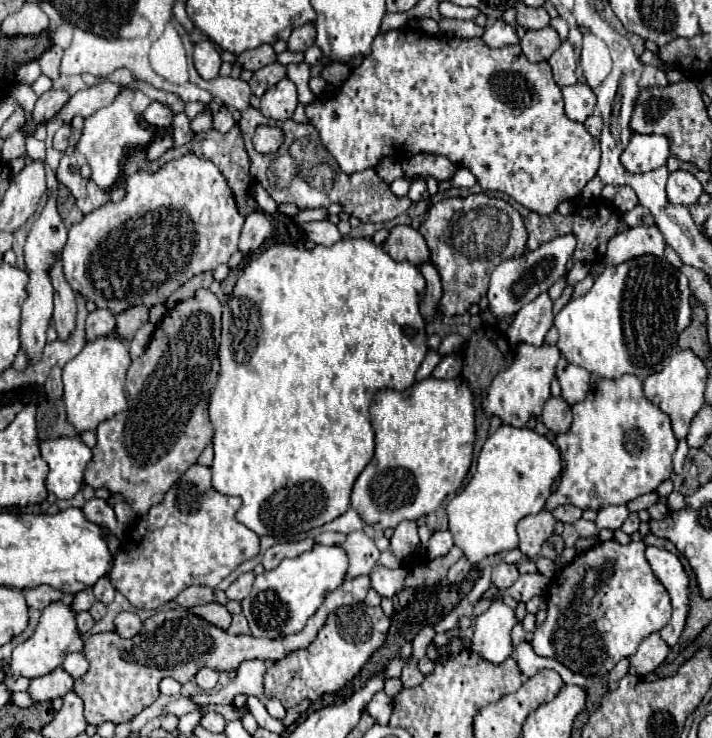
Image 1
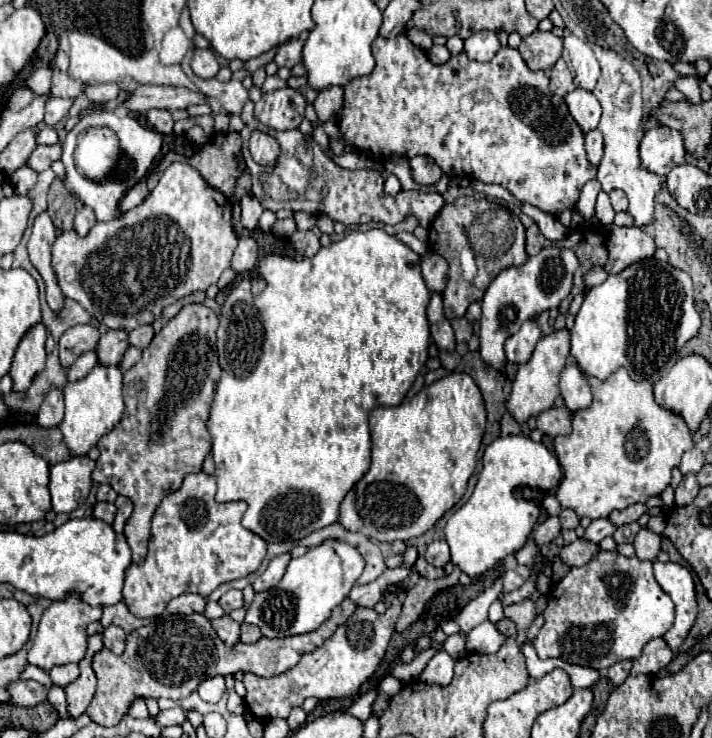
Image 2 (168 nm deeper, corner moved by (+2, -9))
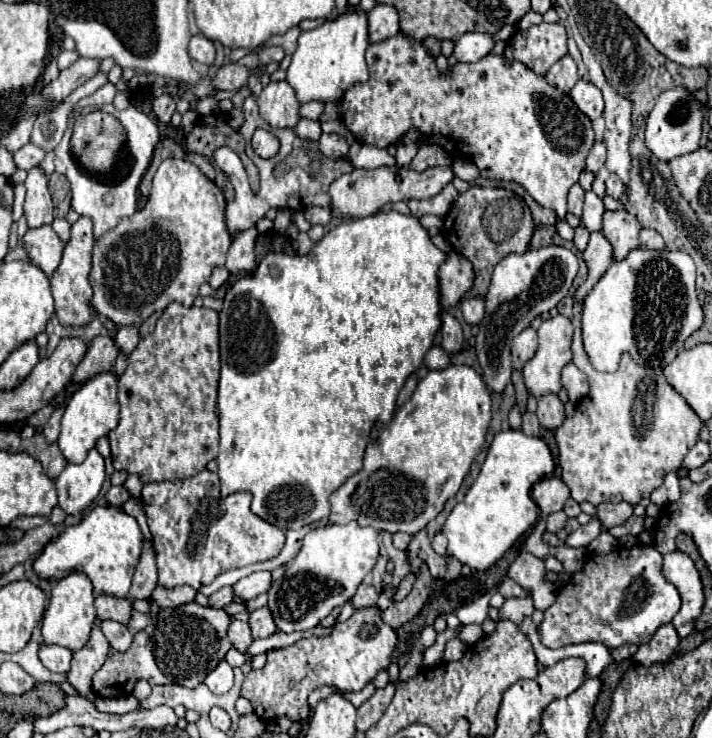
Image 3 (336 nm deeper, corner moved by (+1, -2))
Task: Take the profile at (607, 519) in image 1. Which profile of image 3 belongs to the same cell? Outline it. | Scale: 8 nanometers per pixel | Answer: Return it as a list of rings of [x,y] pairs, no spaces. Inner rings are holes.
[[[593,517],[587,525],[581,525],[577,531],[573,531],[567,537],[565,545],[569,545],[569,547],[587,547],[599,533],[603,533],[603,525],[597,517]]]

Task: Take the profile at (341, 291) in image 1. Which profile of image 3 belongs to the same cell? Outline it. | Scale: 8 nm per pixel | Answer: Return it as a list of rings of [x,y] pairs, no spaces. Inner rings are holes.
[[[389,211],[389,213],[379,213],[379,215],[371,215],[371,217],[363,217],[363,219],[351,219],[351,221],[345,221],[341,225],[337,225],[335,229],[331,229],[321,241],[315,243],[315,247],[311,249],[306,255],[285,255],[285,253],[267,253],[261,263],[257,265],[257,271],[253,275],[245,275],[241,277],[225,295],[223,299],[223,311],[219,313],[219,343],[221,343],[221,379],[219,379],[219,397],[217,397],[217,409],[219,409],[219,457],[217,457],[217,465],[219,465],[219,479],[221,479],[221,495],[227,497],[229,493],[237,493],[237,491],[249,491],[253,495],[253,501],[251,501],[251,511],[265,519],[267,523],[287,531],[287,529],[301,529],[305,525],[311,525],[315,521],[321,521],[325,517],[329,517],[331,513],[331,507],[329,507],[329,495],[339,489],[349,477],[353,477],[361,467],[363,467],[363,453],[365,453],[365,447],[369,443],[369,433],[371,433],[371,427],[375,423],[383,423],[385,421],[391,421],[393,417],[393,411],[395,411],[395,401],[397,401],[397,395],[405,383],[405,379],[423,363],[423,357],[425,353],[431,349],[433,345],[433,337],[435,337],[435,331],[441,327],[441,319],[437,317],[437,313],[441,311],[441,305],[439,305],[439,289],[437,289],[437,269],[439,265],[445,261],[445,253],[439,251],[431,239],[429,239],[429,233],[419,225],[419,219],[417,217],[411,217],[411,215],[401,215],[397,211]]]

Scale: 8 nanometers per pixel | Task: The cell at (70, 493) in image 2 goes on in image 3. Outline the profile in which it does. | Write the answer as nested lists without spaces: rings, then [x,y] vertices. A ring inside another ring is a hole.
[[[91,449],[83,463],[67,463],[55,479],[59,507],[65,513],[81,513],[101,491],[105,481],[103,457]]]

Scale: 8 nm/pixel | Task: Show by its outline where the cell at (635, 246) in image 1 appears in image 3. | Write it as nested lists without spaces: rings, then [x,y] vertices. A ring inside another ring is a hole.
[[[605,211],[603,215],[603,235],[613,245],[613,259],[621,261],[629,251],[639,247],[641,223],[629,211]]]

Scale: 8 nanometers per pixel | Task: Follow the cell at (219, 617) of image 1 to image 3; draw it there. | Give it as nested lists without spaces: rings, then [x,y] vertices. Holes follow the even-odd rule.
[[[231,617],[231,625],[229,625],[229,631],[227,631],[227,637],[233,643],[233,647],[239,649],[239,651],[247,651],[247,647],[253,641],[249,625],[245,621],[235,619],[235,617]]]

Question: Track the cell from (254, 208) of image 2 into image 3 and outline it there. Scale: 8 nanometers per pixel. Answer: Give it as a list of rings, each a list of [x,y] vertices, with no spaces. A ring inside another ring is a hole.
[[[251,227],[247,231],[243,231],[233,245],[229,247],[226,257],[225,268],[231,273],[253,273],[255,271],[255,241],[259,233],[255,227]]]

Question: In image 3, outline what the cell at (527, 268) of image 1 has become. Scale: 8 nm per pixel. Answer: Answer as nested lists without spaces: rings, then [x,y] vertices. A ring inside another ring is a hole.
[[[559,245],[529,249],[521,255],[507,255],[495,265],[489,291],[485,295],[485,317],[477,333],[477,359],[491,391],[503,391],[511,381],[511,353],[509,345],[517,333],[541,313],[551,311],[571,289],[577,275],[579,261],[573,251]]]

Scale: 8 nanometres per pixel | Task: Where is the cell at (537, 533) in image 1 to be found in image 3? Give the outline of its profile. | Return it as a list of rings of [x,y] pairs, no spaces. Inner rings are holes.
[[[555,511],[547,517],[547,531],[551,533],[559,533],[563,527],[565,527],[565,521],[567,521],[567,515],[563,511]]]

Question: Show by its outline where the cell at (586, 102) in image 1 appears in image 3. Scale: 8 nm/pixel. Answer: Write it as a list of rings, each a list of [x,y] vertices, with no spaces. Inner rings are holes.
[[[579,79],[579,81],[575,83],[575,87],[569,91],[569,95],[571,95],[573,103],[575,103],[589,119],[601,117],[601,113],[603,113],[603,95],[601,95],[601,91],[599,91],[593,83]]]

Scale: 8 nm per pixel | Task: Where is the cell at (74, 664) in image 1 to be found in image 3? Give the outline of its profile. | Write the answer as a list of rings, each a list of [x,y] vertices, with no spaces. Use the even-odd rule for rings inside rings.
[[[41,645],[41,661],[53,673],[67,673],[73,653],[59,645]]]

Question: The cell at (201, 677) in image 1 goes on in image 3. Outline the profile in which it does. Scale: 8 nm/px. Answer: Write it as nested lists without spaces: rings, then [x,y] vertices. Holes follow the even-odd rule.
[[[223,659],[203,681],[211,693],[215,695],[221,695],[221,693],[227,693],[231,687],[233,687],[233,669],[231,665]]]

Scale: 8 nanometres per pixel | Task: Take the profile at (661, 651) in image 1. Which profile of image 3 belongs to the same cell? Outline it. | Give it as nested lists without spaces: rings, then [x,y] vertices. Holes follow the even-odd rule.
[[[661,625],[655,635],[651,637],[649,643],[641,645],[637,649],[637,653],[633,655],[633,661],[639,665],[653,665],[653,663],[665,663],[669,661],[669,657],[673,655],[673,651],[679,645],[679,637],[677,631],[673,629],[673,625]]]

